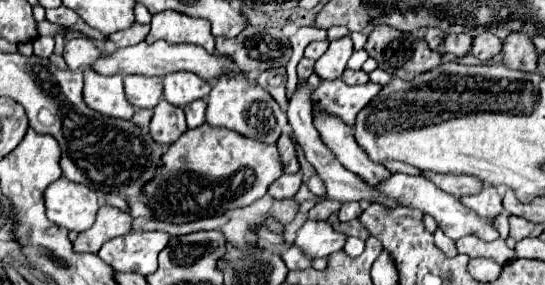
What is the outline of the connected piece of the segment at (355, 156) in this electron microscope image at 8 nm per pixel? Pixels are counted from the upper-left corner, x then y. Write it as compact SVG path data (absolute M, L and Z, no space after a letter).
M319 114L315 118L315 128L321 134L323 142L335 152L339 162L347 170L351 170L357 176L361 176L363 180L367 180L367 184L375 184L375 180L383 180L383 176L387 176L389 170L383 164L373 164L369 160L369 156L363 152L363 148L359 148L359 144L355 144L355 138L349 136L351 128L347 124L343 124L339 118Z

